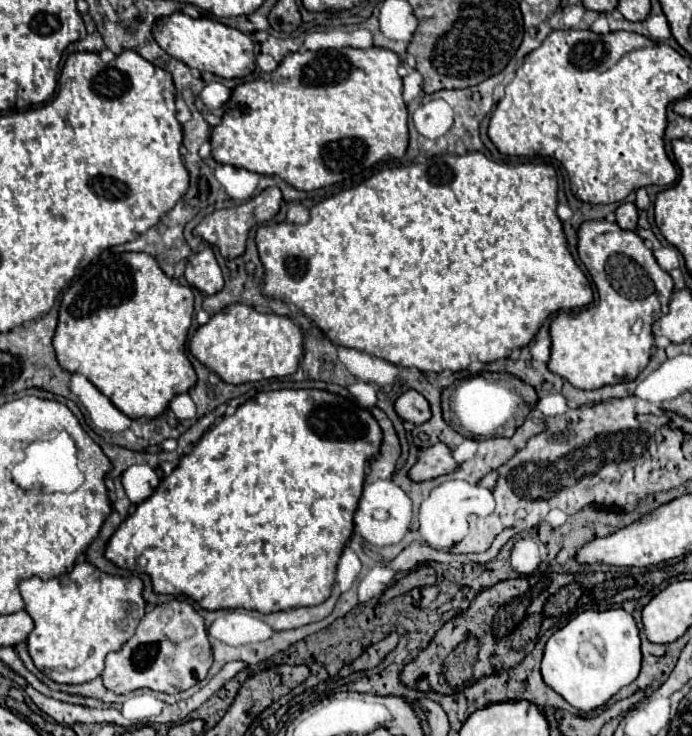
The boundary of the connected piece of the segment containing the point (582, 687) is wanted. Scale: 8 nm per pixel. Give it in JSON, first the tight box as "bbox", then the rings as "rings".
{"bbox":[542,607,640,715],"rings":[[[622,607],[584,611],[548,639],[542,657],[542,679],[582,715],[590,715],[638,677],[640,659],[640,633],[628,611]]]}

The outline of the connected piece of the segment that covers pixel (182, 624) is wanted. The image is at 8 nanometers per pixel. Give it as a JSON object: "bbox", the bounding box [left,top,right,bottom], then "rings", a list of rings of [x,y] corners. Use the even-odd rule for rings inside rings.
{"bbox":[102,599,212,695],"rings":[[[174,599],[168,603],[156,605],[154,611],[148,611],[146,617],[136,627],[136,633],[126,641],[126,645],[120,651],[110,653],[106,657],[106,669],[102,673],[102,679],[104,679],[104,685],[114,693],[130,693],[130,691],[146,687],[152,691],[174,695],[200,683],[206,677],[210,665],[212,665],[212,649],[210,649],[204,617],[196,613],[192,603]]]}

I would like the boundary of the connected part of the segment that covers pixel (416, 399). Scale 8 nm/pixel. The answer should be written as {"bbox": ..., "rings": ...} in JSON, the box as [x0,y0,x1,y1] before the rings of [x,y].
{"bbox":[396,389,432,425],"rings":[[[410,389],[410,391],[406,391],[404,395],[398,397],[398,401],[396,401],[396,413],[404,421],[410,421],[410,423],[416,423],[416,425],[426,423],[432,417],[428,399],[422,393],[414,391],[414,389]]]}

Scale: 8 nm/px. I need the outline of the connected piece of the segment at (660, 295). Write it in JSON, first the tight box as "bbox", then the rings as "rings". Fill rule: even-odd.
{"bbox":[548,221,674,391],"rings":[[[584,221],[578,229],[578,255],[580,261],[590,271],[592,281],[598,287],[600,301],[594,307],[588,307],[580,313],[560,313],[550,325],[552,335],[552,355],[548,369],[578,389],[592,391],[604,385],[616,385],[634,381],[640,371],[648,365],[654,351],[654,333],[652,323],[668,313],[670,295],[674,289],[672,277],[660,269],[652,251],[634,231],[624,231],[616,223],[608,221]]]}

